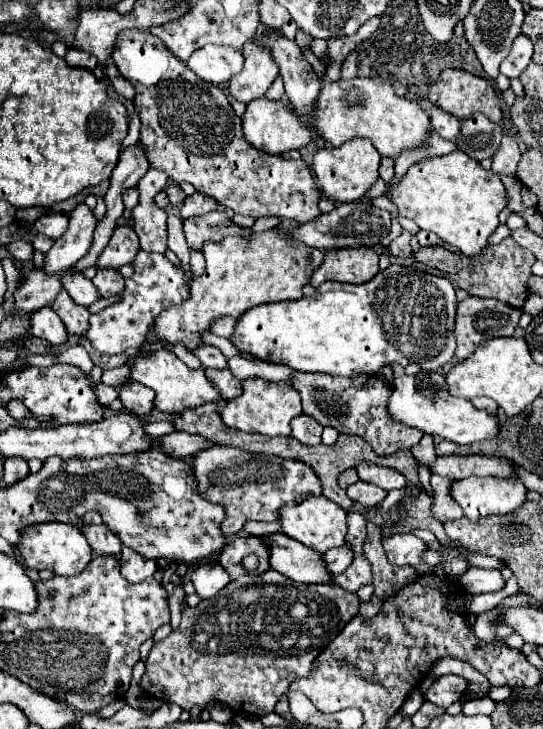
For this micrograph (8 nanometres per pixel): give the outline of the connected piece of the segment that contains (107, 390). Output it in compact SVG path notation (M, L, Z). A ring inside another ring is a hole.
M100 382L100 384L96 386L96 396L98 396L98 400L100 400L102 406L108 406L108 404L118 396L118 390Z

